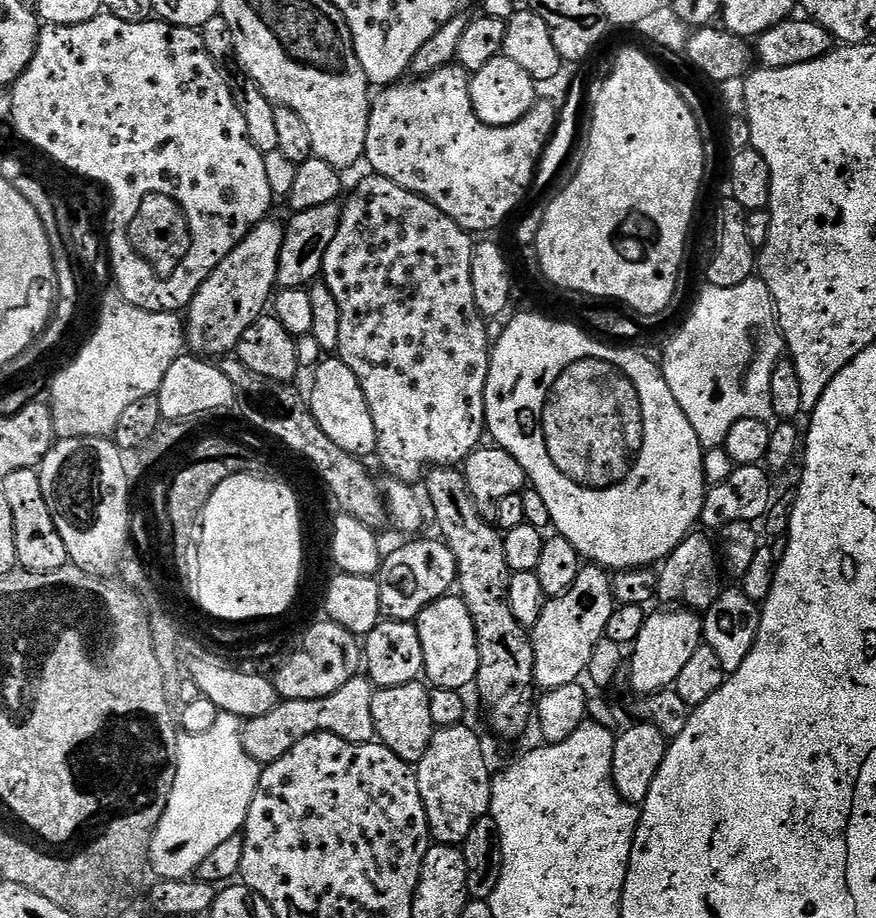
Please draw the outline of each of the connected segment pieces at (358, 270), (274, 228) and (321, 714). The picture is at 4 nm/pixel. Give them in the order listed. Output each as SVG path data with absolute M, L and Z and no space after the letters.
M368 174L368 177L352 192L348 201L343 201L340 214L338 234L334 234L334 242L326 250L322 283L334 294L334 302L338 302L338 346L336 352L350 370L354 370L360 379L362 394L366 398L366 406L370 406L370 414L376 427L376 451L380 456L380 464L392 475L393 481L401 484L415 485L416 479L437 466L460 466L467 460L471 452L481 447L486 436L484 423L484 391L488 381L488 361L490 359L490 336L481 309L476 306L474 294L474 278L472 277L472 261L474 259L474 240L464 231L454 218L442 214L438 206L434 206L425 196L398 186L390 178Z
M265 219L258 227L253 228L248 236L220 265L209 274L206 282L202 282L200 289L194 294L194 298L188 303L186 309L186 344L193 353L204 358L220 358L231 353L236 344L242 338L242 334L252 325L260 315L265 313L267 302L271 301L276 288L278 258L281 256L281 246L284 241L284 229L282 224Z
M357 674L353 680L346 682L346 686L342 686L342 690L338 690L326 698L318 698L317 700L280 700L276 707L270 709L266 714L243 721L240 729L240 741L246 750L246 754L250 754L250 758L254 758L256 763L261 766L278 762L278 758L282 758L282 754L290 751L299 740L307 736L313 736L315 732L329 732L351 744L373 743L376 740L376 727L372 717L373 691L374 685L369 680L369 677L364 674Z

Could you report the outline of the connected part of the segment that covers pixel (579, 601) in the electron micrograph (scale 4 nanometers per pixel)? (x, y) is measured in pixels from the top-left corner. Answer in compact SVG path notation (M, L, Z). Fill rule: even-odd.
M599 566L581 567L568 593L551 597L545 603L539 622L530 629L534 646L534 674L541 689L577 683L587 673L594 646L605 639L606 622L610 622L613 607L609 573Z

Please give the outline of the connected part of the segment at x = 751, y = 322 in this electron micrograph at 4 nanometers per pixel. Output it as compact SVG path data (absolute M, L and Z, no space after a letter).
M759 278L725 288L704 286L696 305L692 308L692 313L688 316L688 321L679 328L680 325L667 341L669 344L664 352L664 364L662 360L664 377L678 406L682 406L690 426L694 426L694 434L698 434L700 443L705 449L721 447L734 422L769 415L770 378L774 374L774 366L786 352L780 323L776 320L776 307L772 295Z

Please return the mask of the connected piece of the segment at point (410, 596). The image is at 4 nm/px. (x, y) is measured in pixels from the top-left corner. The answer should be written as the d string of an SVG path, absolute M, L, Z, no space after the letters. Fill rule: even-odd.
M422 537L411 539L414 541L383 557L376 577L381 615L387 619L415 621L425 606L447 595L457 583L457 560L447 544L437 537Z

